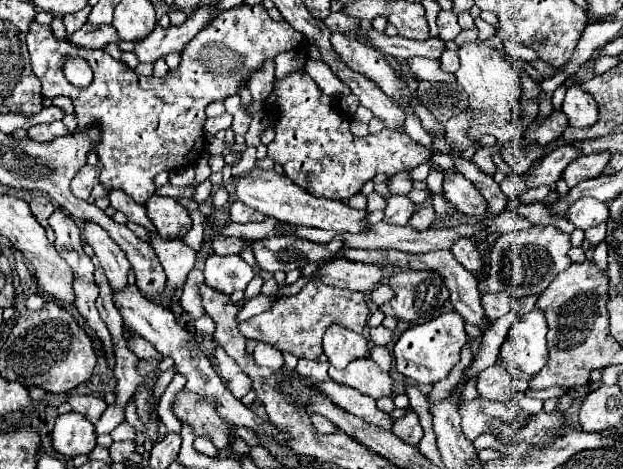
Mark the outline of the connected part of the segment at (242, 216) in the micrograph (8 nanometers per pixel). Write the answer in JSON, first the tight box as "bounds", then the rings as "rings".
{"bounds":[230,201,266,223],"rings":[[[234,201],[230,205],[230,219],[234,223],[252,223],[252,221],[264,221],[266,217],[264,217],[264,213],[244,205],[242,201]]]}

